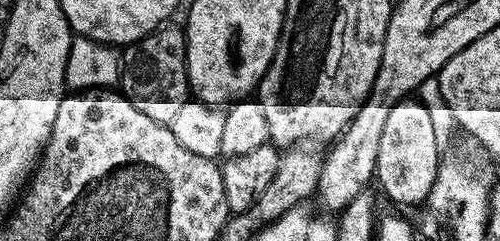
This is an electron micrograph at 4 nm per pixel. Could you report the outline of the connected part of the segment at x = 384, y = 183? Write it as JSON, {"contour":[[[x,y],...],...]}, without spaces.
{"contour":[[[405,100],[390,108],[386,124],[382,128],[382,141],[378,144],[375,181],[380,182],[384,194],[400,206],[419,207],[430,196],[434,180],[438,176],[442,149],[436,135],[436,122],[432,114],[420,102]]]}

